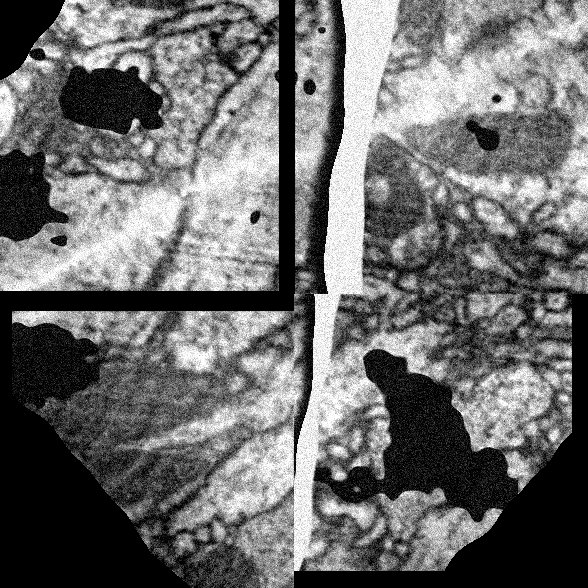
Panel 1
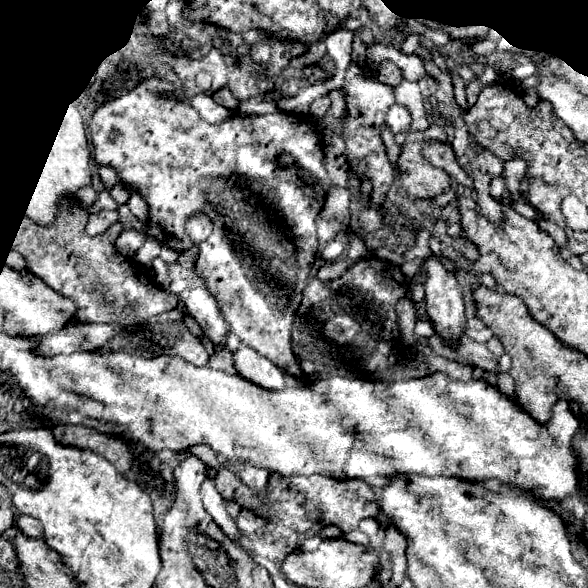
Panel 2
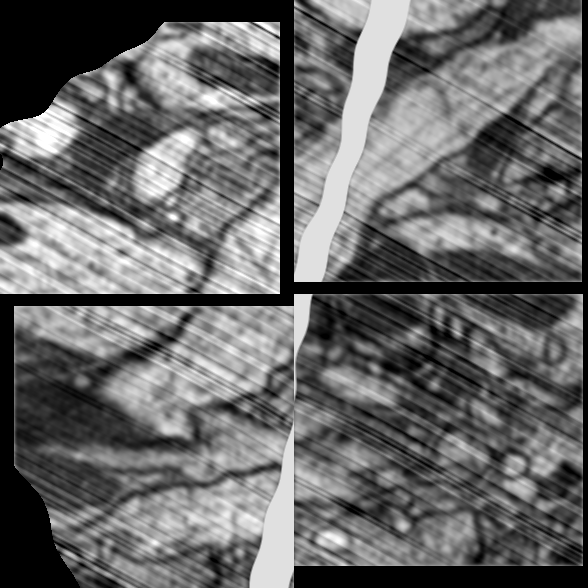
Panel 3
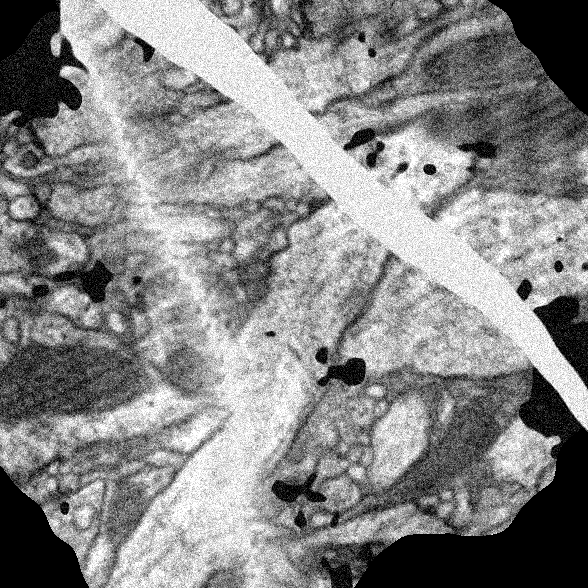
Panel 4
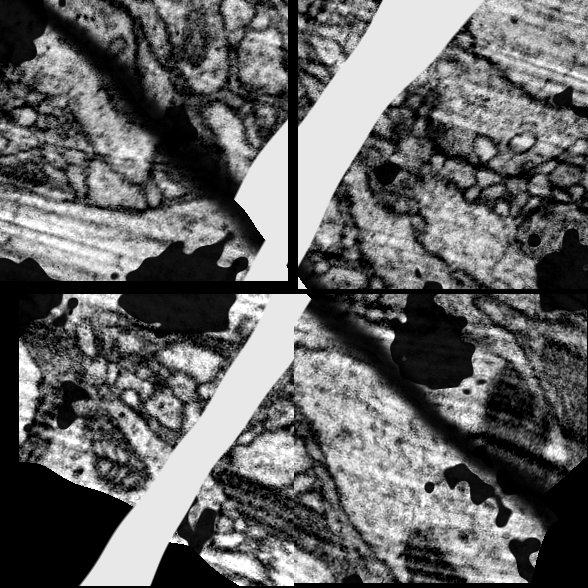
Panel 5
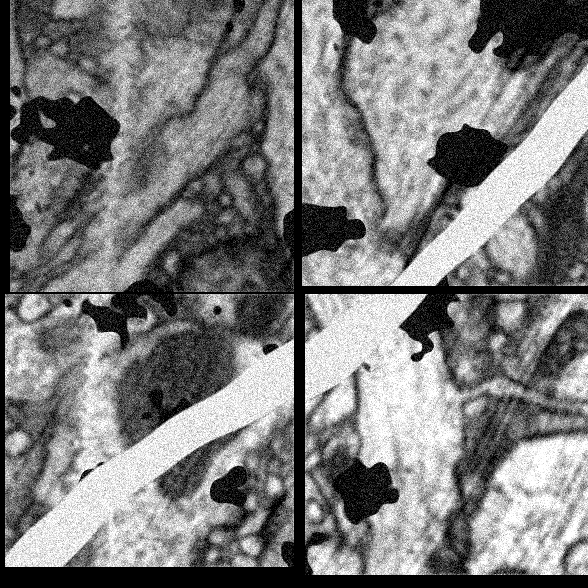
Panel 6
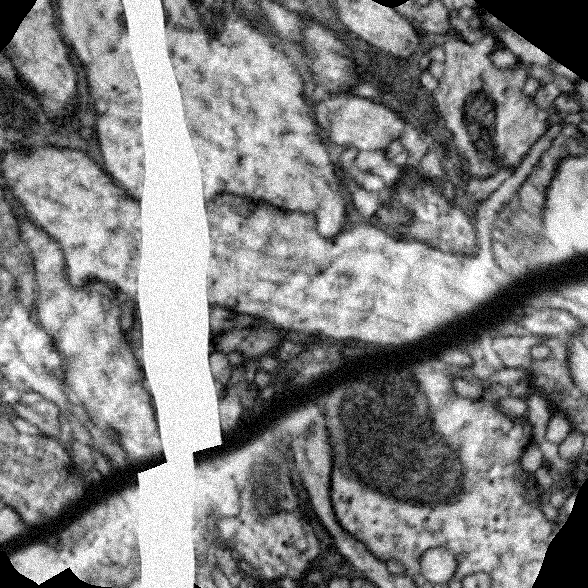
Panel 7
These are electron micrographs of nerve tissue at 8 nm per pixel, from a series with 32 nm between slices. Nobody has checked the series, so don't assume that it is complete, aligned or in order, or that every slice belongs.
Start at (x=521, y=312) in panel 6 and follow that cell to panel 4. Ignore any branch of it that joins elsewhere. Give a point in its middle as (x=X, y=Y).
(x=341, y=494)

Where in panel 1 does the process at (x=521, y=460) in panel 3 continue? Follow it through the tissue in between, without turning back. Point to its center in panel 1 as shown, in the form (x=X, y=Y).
(x=556, y=299)

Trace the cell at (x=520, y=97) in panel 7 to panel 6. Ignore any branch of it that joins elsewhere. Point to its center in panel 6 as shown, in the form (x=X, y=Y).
(x=574, y=350)

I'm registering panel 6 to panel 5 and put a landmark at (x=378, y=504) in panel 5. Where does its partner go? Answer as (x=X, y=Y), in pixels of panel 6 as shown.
(x=489, y=104)

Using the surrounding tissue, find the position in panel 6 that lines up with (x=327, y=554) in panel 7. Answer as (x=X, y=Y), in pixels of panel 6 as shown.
(x=43, y=414)

